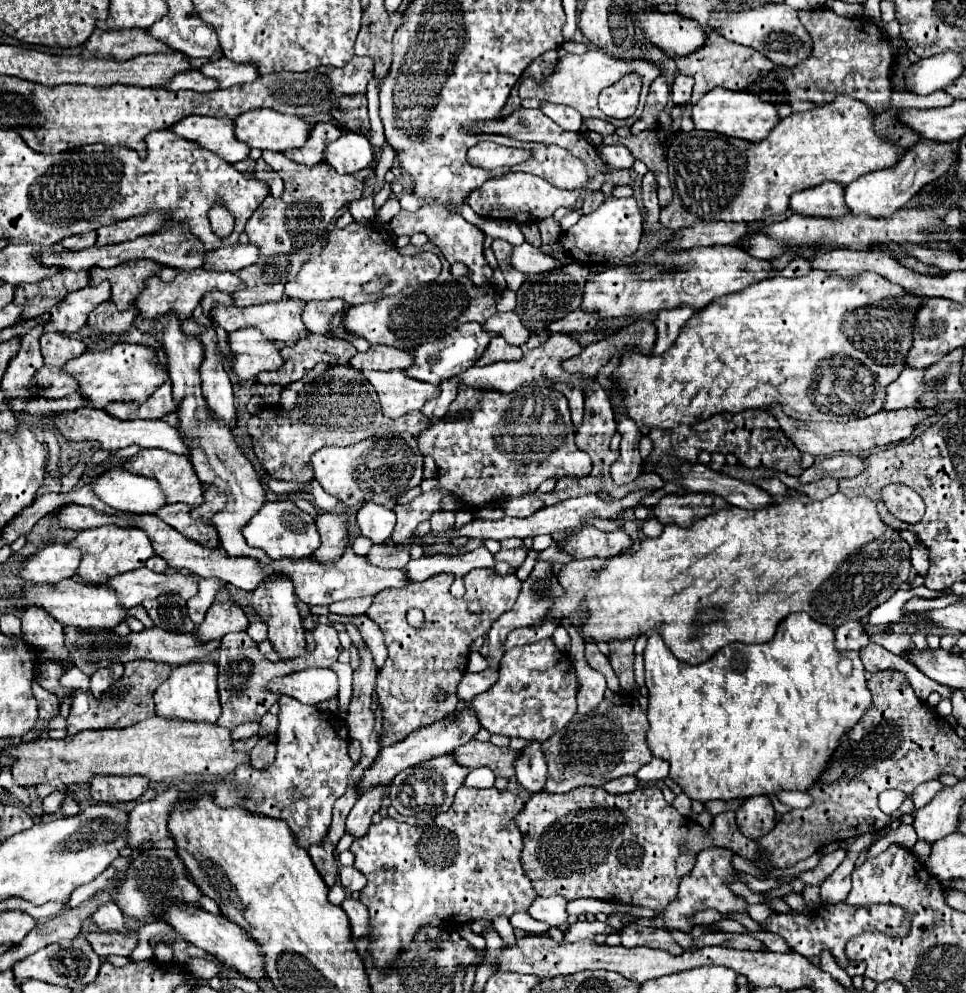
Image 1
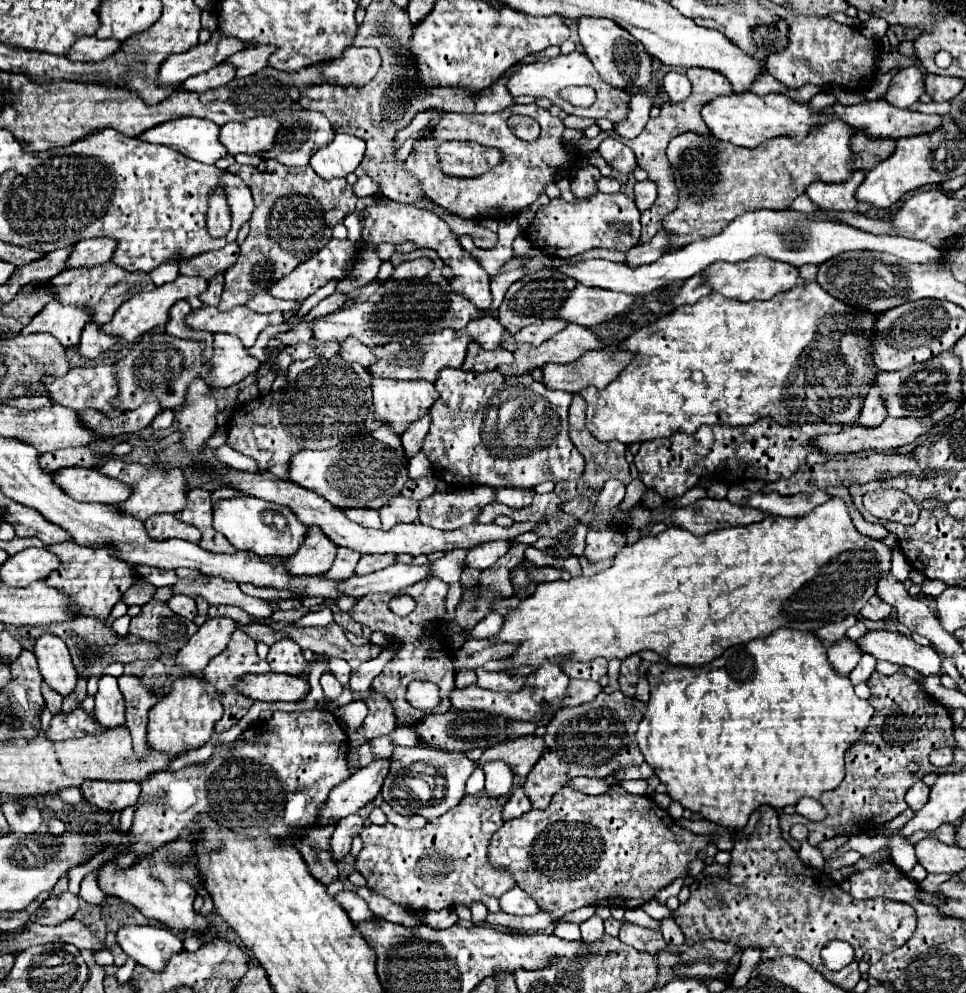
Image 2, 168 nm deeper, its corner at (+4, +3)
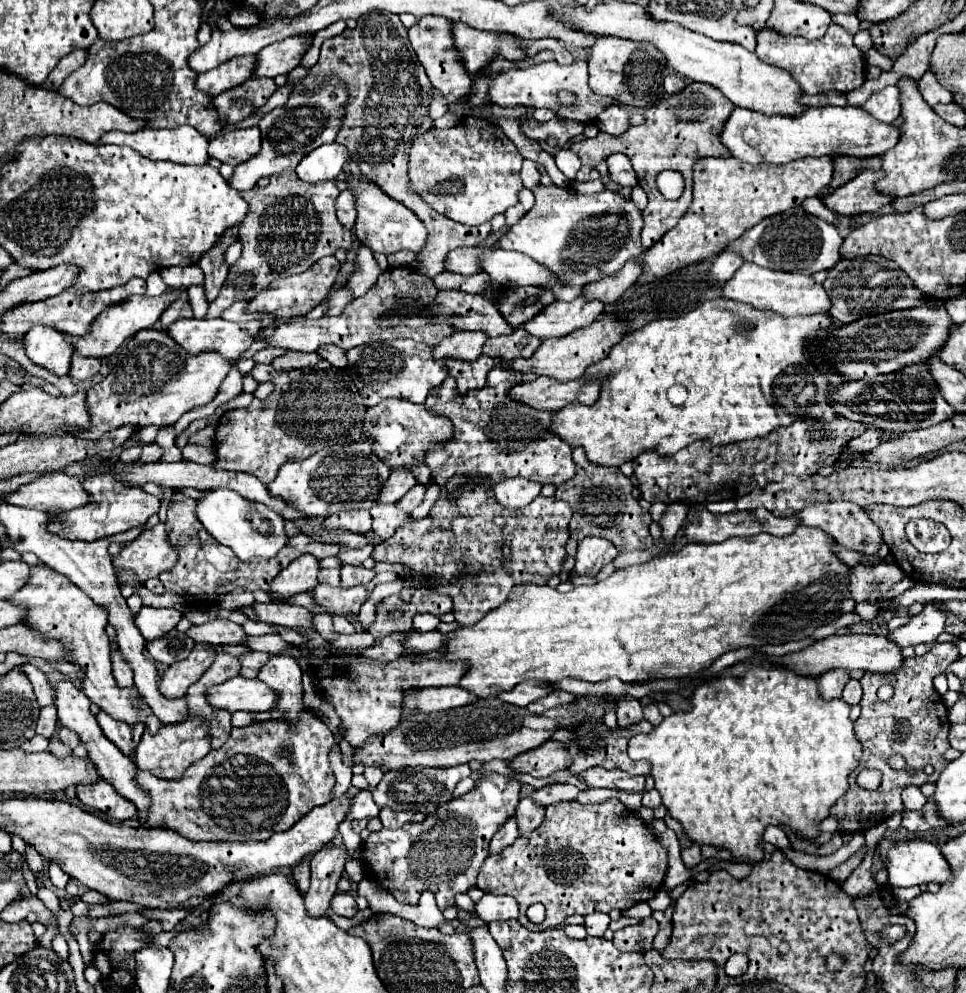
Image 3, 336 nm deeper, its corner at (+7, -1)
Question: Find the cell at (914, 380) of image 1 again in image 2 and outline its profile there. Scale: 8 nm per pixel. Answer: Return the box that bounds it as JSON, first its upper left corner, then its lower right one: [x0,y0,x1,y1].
[859,385,885,427]

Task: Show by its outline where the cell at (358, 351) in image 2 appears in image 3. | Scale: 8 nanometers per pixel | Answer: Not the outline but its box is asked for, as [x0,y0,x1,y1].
[316,345,348,369]

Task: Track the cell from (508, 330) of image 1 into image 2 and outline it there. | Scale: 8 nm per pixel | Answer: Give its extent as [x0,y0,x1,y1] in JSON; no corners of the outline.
[457,315,505,349]

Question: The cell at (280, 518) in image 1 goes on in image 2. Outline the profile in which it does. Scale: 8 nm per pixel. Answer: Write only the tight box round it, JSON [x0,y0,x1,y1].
[213,497,307,557]

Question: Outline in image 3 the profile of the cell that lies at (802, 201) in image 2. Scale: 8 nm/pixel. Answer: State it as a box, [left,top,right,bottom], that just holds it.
[802,197,836,223]

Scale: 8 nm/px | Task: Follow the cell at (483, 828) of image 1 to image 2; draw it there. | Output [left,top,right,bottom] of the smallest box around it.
[355,793,515,913]

